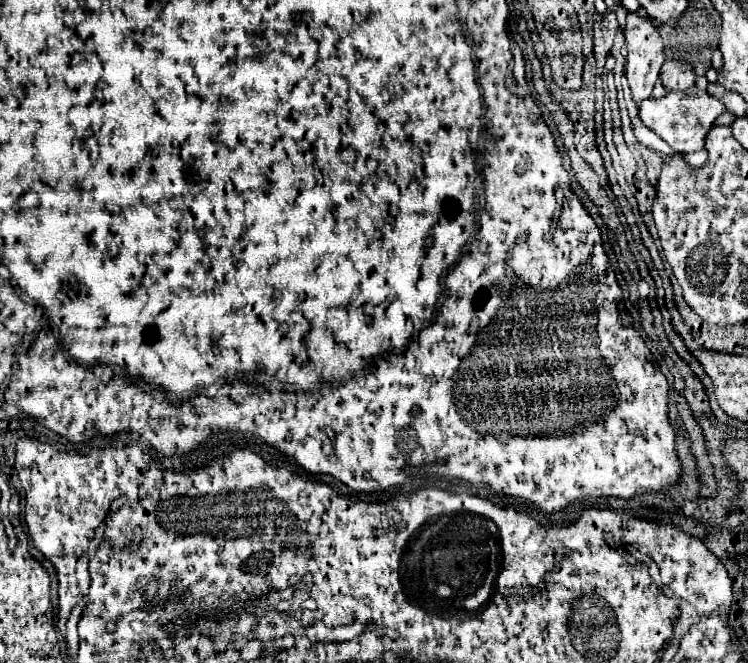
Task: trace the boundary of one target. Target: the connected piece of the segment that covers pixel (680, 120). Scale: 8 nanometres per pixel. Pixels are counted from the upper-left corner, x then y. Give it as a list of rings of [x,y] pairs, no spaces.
[[[670,91],[658,101],[650,97],[650,99],[640,103],[642,123],[648,129],[652,129],[660,139],[664,139],[678,153],[688,153],[688,151],[702,149],[706,133],[710,131],[716,117],[724,111],[726,111],[724,105],[708,93],[704,93],[702,97],[694,97],[694,95],[688,95],[686,91]]]

